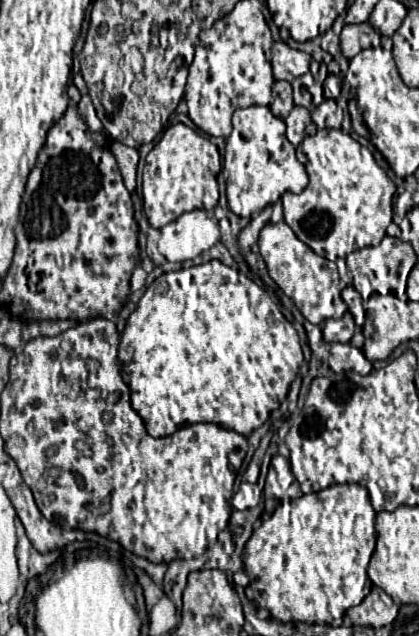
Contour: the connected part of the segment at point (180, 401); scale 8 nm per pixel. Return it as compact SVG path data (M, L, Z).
M210 260L206 264L200 266L192 266L192 268L182 268L182 270L174 270L174 272L166 272L162 276L158 276L148 290L144 292L144 296L140 298L138 308L132 312L132 316L128 318L128 324L120 336L118 346L118 359L122 363L122 374L124 380L130 388L130 402L132 408L140 414L140 418L146 424L146 430L150 436L160 438L160 436L170 436L174 434L178 428L188 426L188 424L196 424L196 422L212 422L218 424L226 430L234 430L242 436L250 436L254 430L258 430L268 418L270 412L274 408L270 390L272 384L282 376L282 374L298 374L298 368L302 364L302 346L298 340L298 332L294 330L294 326L282 316L278 304L266 294L266 290L262 290L258 284L254 284L250 278L250 269L246 263L246 268L238 268L238 262L234 266L226 266L220 260Z

